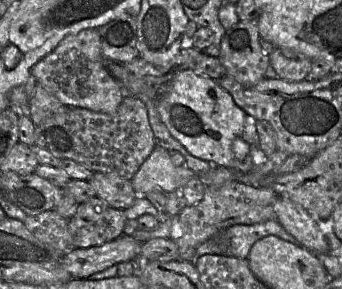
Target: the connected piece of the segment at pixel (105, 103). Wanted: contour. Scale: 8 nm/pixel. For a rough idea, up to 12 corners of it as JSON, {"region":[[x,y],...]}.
{"region":[[97,28],[66,36],[31,68],[65,106],[113,114],[129,95]]}

